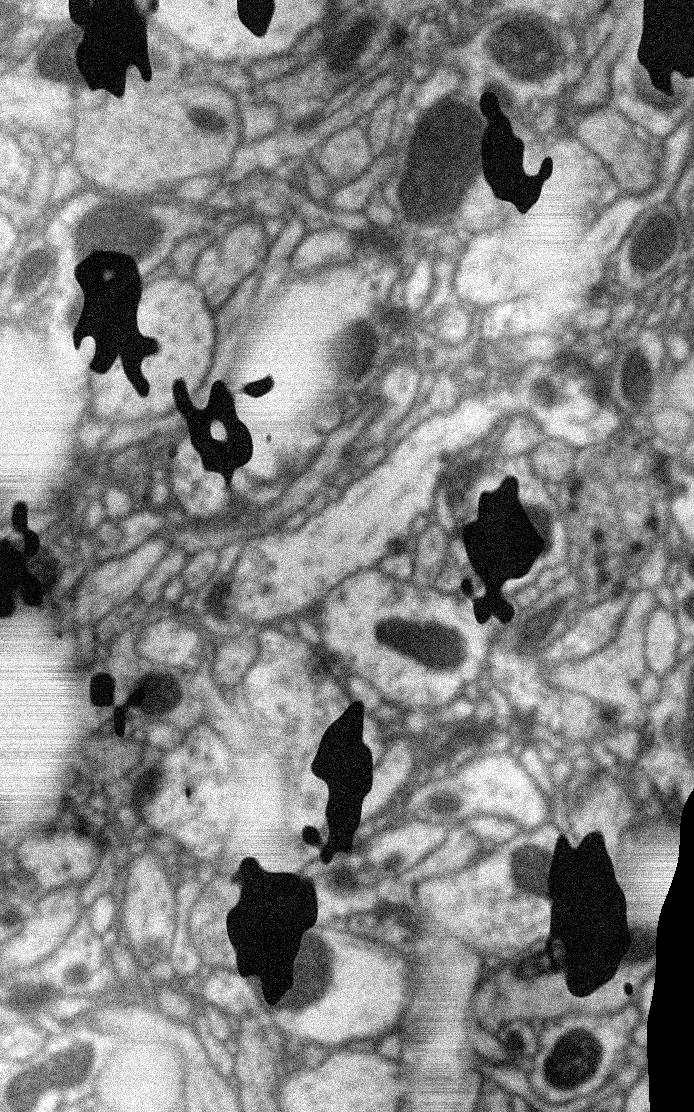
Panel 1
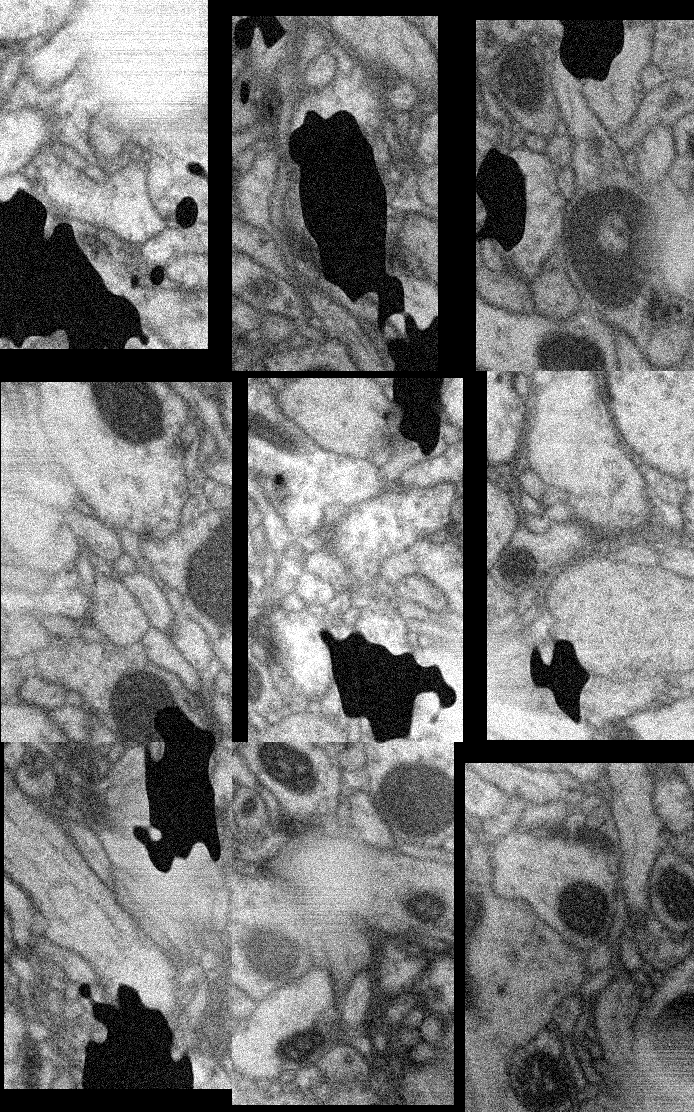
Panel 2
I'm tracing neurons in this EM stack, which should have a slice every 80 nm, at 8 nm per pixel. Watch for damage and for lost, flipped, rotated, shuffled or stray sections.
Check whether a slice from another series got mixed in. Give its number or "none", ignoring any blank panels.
none

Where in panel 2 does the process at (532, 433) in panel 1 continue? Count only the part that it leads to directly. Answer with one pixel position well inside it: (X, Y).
(423, 236)

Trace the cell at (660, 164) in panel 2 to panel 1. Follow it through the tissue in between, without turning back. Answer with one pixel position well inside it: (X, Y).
(661, 635)

